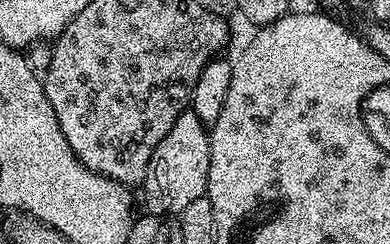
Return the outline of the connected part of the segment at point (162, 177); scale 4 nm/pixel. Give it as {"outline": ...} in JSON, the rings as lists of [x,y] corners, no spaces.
{"outline":[[[185,110],[182,114],[178,114],[174,126],[170,126],[170,130],[166,130],[166,138],[162,138],[162,142],[158,142],[158,146],[150,158],[148,169],[146,170],[146,178],[142,185],[144,204],[148,207],[145,209],[151,215],[165,218],[179,217],[180,212],[186,210],[186,206],[190,206],[190,202],[195,202],[195,200],[202,198],[207,193],[208,175],[210,174],[209,131],[209,125],[204,124],[202,118],[198,118],[198,114],[194,114],[190,110]]]}

